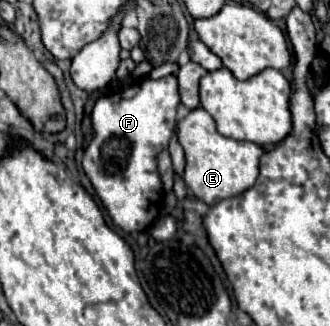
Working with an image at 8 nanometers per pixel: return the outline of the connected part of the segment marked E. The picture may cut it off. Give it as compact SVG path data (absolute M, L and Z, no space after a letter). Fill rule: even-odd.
M194 108L182 120L178 120L176 134L186 154L186 168L182 178L190 194L198 200L212 206L224 198L232 198L246 192L256 182L258 160L264 150L258 144L240 142L218 134L212 116L204 108Z

